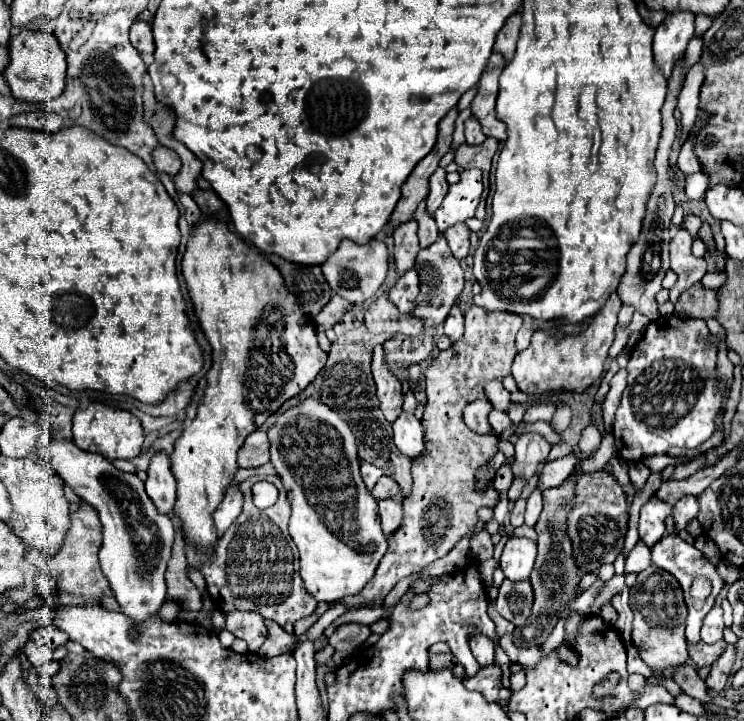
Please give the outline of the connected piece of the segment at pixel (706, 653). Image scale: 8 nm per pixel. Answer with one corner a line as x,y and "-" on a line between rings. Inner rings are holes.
700,641
696,645
688,645
688,653
690,653
692,663
698,665
698,667
712,665
720,657
720,653
724,651
724,643
726,641
718,641
714,645
706,645
704,641

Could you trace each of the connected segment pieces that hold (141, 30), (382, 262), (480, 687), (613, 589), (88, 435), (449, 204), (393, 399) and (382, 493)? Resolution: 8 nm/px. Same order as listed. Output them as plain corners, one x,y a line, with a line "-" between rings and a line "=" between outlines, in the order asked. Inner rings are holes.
136,21
136,23
130,27
130,41
132,41
132,45
134,45
138,51
152,53
152,51
154,51
154,39
152,39
150,23
146,23
146,21
=
344,239
340,247
336,249
336,253
332,253
332,257
328,257
328,261
322,263
322,271
332,291
336,291
342,299
350,303
362,303
370,299
378,291
378,287
384,283
388,275
388,259
390,259
388,247
380,239
368,241
366,245
358,245
354,241
=
498,665
484,667
474,677
464,679
464,685
472,691
482,693
486,701
498,701
498,691
502,687
502,671
=
622,573
622,575
614,575
606,585
604,585
604,589
602,589
602,593
598,595
598,599
596,599
596,603
592,605
592,613
600,613
600,607
610,599
610,597
614,597
616,593
620,593
622,589
624,589
624,583
626,581
626,573
=
90,403
86,409
78,409
74,413
74,421
72,421
72,441
84,449
84,451
92,451
92,453
100,453
104,455
108,461
112,459
134,459
144,443
144,431
142,431
142,423
136,415
132,415
130,411
124,409
112,409
104,403
=
464,169
460,177
462,179
456,185
450,185
448,195
444,197
440,209
436,209
434,213
440,235
448,227
474,217
476,207
480,203
480,195
484,189
480,169
=
382,345
374,347
372,375
376,381
376,395
380,399
380,407
386,415
386,419
392,423
402,411
402,383
388,369
=
382,475
380,479
378,479
378,483
374,485
374,489
372,489
372,495
376,497
376,499
390,499
390,497
400,497
400,485
390,477
390,475

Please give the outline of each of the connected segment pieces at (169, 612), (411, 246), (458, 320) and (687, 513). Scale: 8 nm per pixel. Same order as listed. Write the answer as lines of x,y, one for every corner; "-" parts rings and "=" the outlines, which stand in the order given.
166,601
166,605
164,605
164,609
160,609
160,613
158,613
158,617
164,621
164,623
170,623
170,621
174,621
176,617
178,617
178,613
180,613
180,605
176,605
174,601
=
410,219
410,221
400,223
392,233
392,237
394,237
394,259
396,259
396,269
400,275
414,267
414,259
420,251
416,231
418,231
418,223
414,219
=
460,299
454,301
448,317
446,317
446,323
444,323
444,333
454,341
458,341
464,333
464,313
460,311
=
686,495
682,497
676,505
674,505
674,521
676,521
676,529
684,529
686,523
690,519
694,519
700,511
700,503
698,503
698,497
696,495

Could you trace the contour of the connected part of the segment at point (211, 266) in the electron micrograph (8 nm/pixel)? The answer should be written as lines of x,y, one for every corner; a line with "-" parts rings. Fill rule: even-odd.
208,219
200,221
192,229
188,249
182,259
182,275
194,305
194,315
212,347
212,367
204,377
204,385
196,387
186,407
184,429
176,439
174,451
170,455
172,475
178,483
176,505
172,513
180,523
186,545
212,555
212,549
218,543
212,515
238,471
238,449
276,407
312,383
312,379
326,363
326,353
318,345
316,327
312,325
314,321
300,311
294,295
288,293
278,269
262,253
250,249
248,243
236,237
224,221

